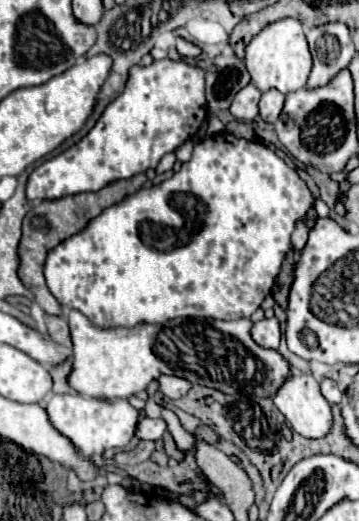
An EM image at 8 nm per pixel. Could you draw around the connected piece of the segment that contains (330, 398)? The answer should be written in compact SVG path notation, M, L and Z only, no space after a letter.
M321 380L321 394L329 404L341 404L343 402L343 392L333 380Z

